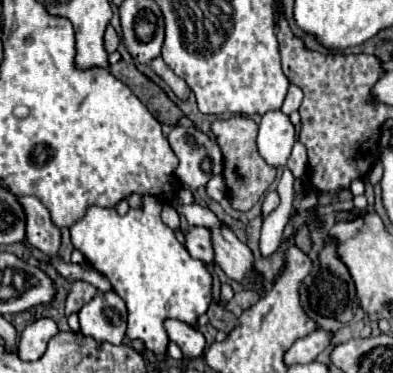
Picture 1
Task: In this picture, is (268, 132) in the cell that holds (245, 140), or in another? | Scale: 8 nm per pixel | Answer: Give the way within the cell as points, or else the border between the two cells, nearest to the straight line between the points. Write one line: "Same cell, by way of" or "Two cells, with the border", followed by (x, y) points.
Two cells, with the border (258, 122), (258, 134), (256, 139), (257, 150), (259, 151), (259, 154), (263, 157), (263, 160), (267, 162), (267, 164), (276, 167)

